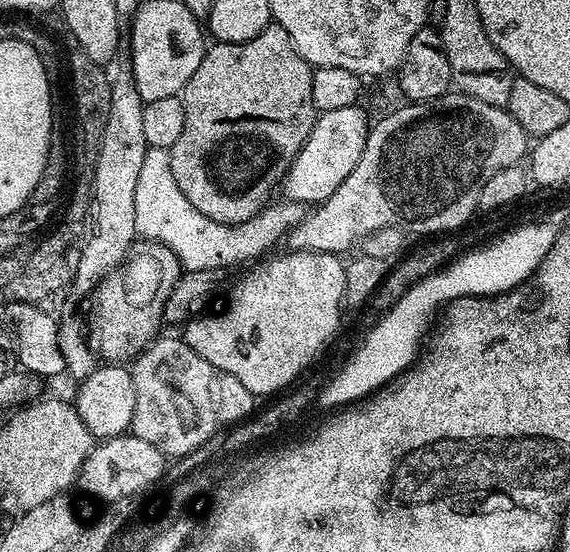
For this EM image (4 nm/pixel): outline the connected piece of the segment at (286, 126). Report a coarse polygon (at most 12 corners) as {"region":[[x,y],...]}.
{"region":[[273,23],[219,41],[168,150],[188,203],[239,225],[320,111]]}

